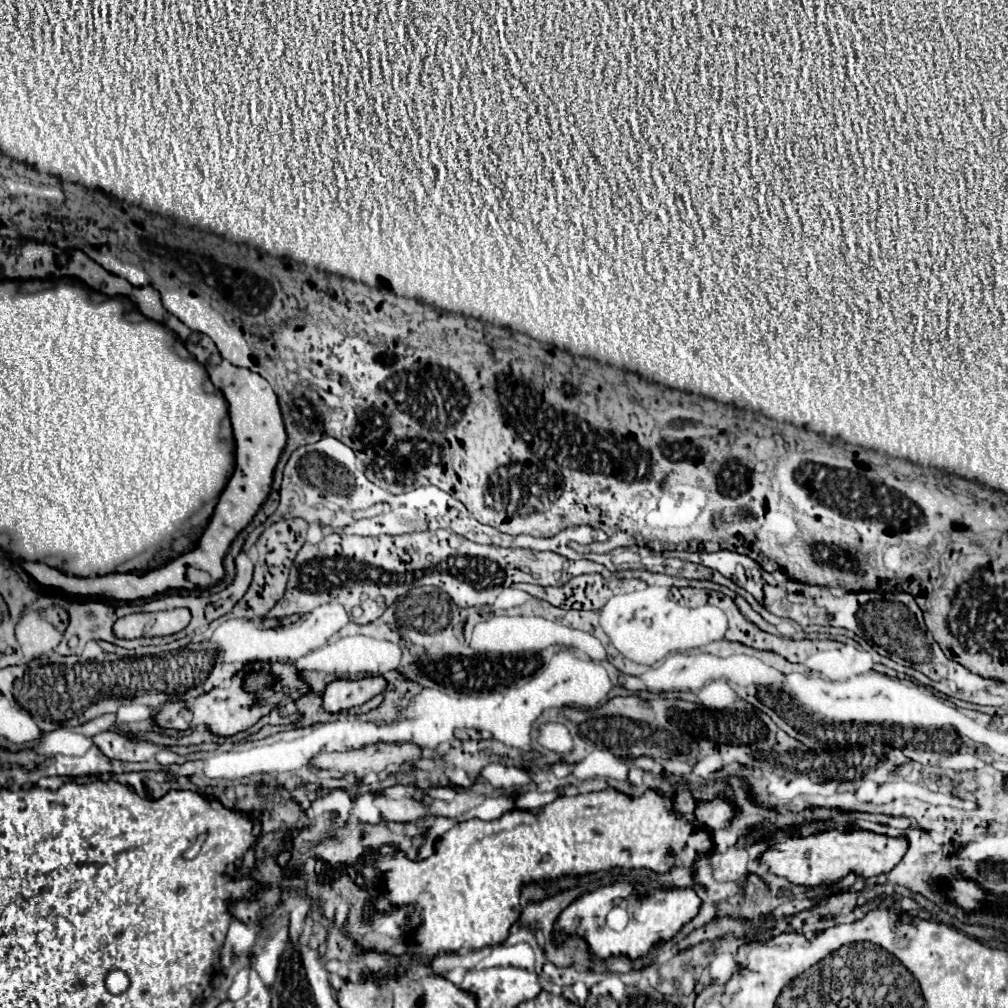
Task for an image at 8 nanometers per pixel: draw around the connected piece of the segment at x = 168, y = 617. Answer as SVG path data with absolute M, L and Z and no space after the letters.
M170 609L156 613L136 613L122 617L114 623L114 635L118 639L138 637L164 637L182 631L190 621L188 609Z

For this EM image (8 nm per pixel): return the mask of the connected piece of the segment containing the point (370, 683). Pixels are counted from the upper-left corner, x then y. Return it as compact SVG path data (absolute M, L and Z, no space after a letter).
M364 677L364 679L334 679L324 687L322 707L326 711L342 711L364 705L372 697L386 689L388 681L384 677Z

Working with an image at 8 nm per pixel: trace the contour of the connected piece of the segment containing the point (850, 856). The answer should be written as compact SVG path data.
M846 829L846 831L824 831L810 837L786 839L782 843L772 845L768 851L760 855L760 861L770 867L778 877L786 877L794 885L816 887L828 885L842 879L846 873L854 871L862 877L876 877L882 873L890 873L900 859L906 855L906 839L904 837L884 837L862 829Z

